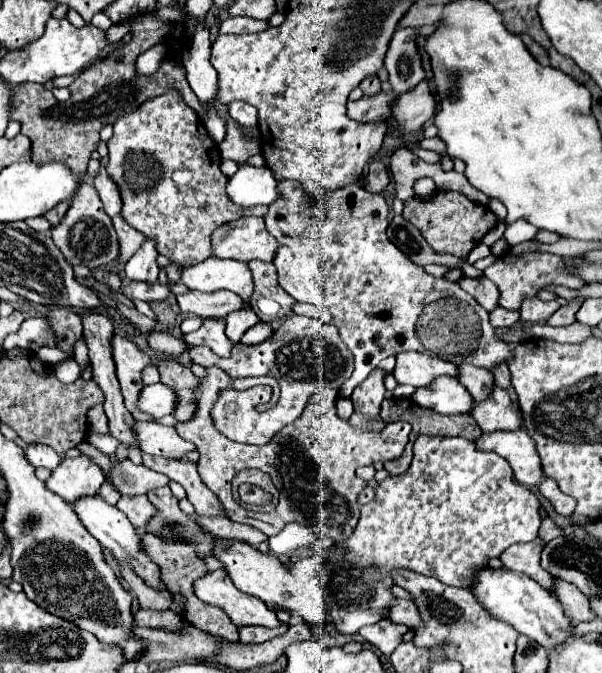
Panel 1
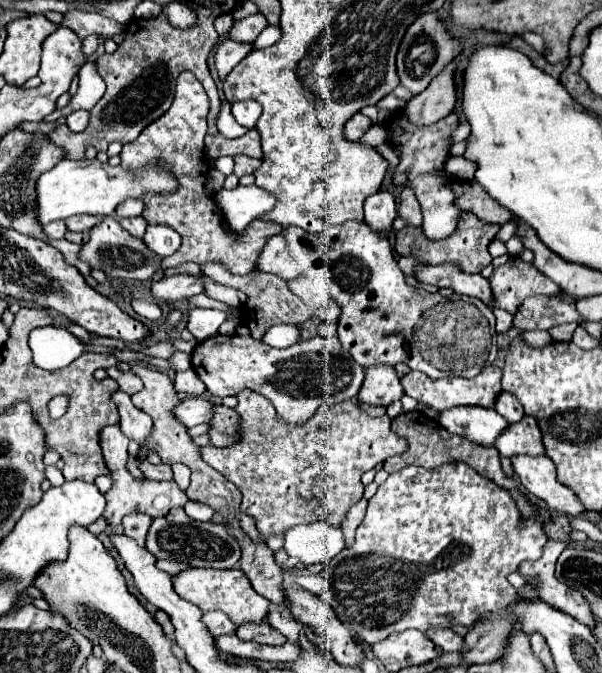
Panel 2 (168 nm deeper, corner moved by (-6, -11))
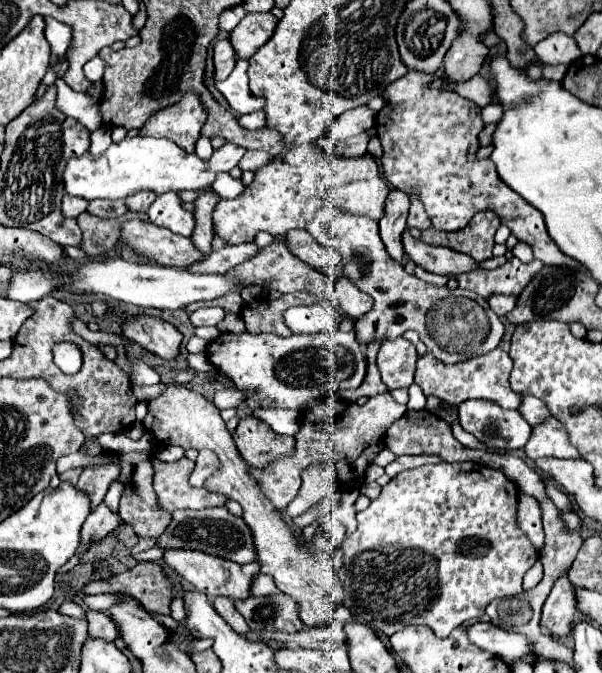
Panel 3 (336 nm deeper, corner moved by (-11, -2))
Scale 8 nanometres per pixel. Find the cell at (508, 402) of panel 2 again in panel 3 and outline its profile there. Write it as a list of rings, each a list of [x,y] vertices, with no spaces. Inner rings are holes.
[[[523,396],[519,412],[531,426],[537,426],[539,422],[543,422],[543,418],[551,416],[551,412],[547,410],[547,404],[535,396]]]

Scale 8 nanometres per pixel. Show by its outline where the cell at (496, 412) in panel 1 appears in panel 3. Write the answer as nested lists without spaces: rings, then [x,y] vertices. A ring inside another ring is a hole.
[[[547,418],[543,424],[533,428],[531,440],[525,446],[525,454],[531,460],[545,458],[545,456],[581,458],[581,454],[575,450],[575,446],[571,446],[565,426],[555,418]]]

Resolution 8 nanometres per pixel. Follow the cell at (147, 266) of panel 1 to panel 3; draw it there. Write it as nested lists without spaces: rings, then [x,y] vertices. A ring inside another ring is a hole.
[[[173,190],[159,194],[157,200],[149,206],[147,216],[155,226],[167,228],[181,236],[191,236],[195,228],[193,214],[183,208],[183,200],[179,192],[173,192]]]

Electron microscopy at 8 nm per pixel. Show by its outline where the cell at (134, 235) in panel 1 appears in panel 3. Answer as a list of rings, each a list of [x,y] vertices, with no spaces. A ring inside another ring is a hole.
[[[143,190],[143,192],[139,192],[139,194],[133,194],[133,196],[127,198],[125,202],[127,202],[127,206],[129,206],[131,212],[147,212],[149,204],[151,204],[155,198],[157,198],[155,192]]]

